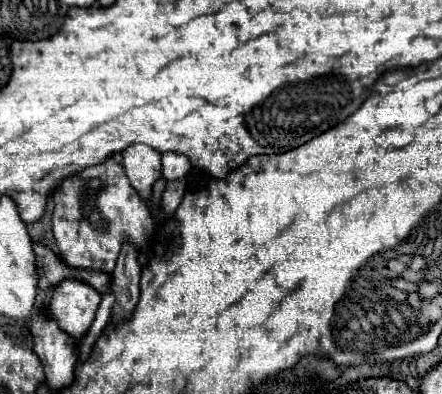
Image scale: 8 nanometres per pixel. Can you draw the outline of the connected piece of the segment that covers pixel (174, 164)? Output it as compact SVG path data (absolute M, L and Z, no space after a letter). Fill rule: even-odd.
M164 153L162 155L162 177L168 181L174 179L182 179L190 169L190 161L188 157L184 157L182 153Z

